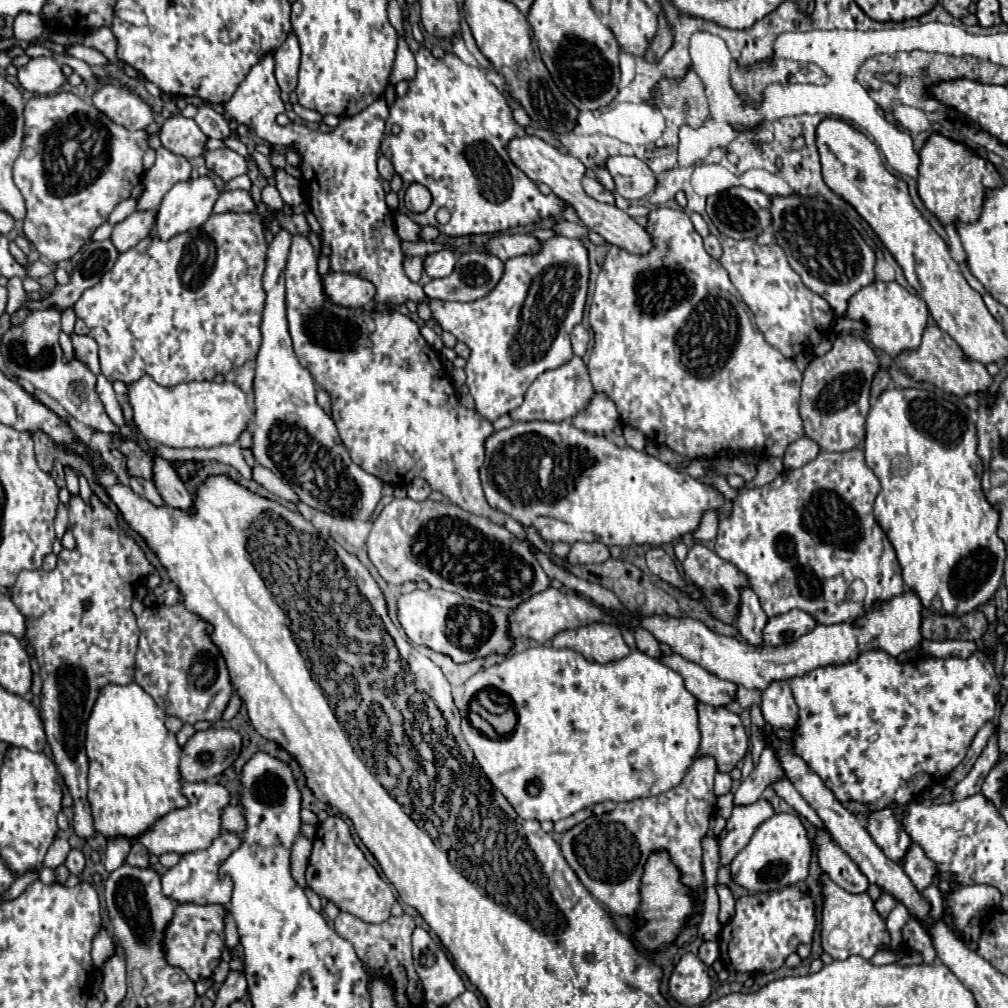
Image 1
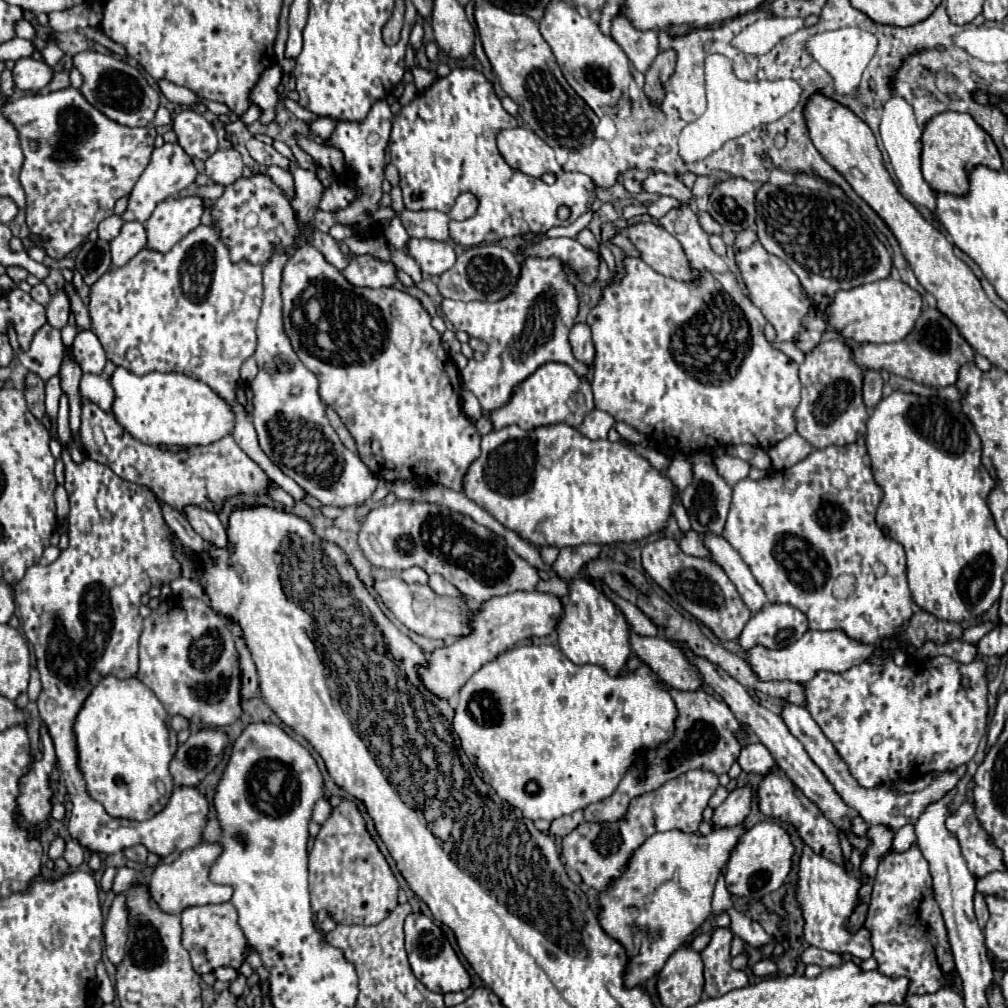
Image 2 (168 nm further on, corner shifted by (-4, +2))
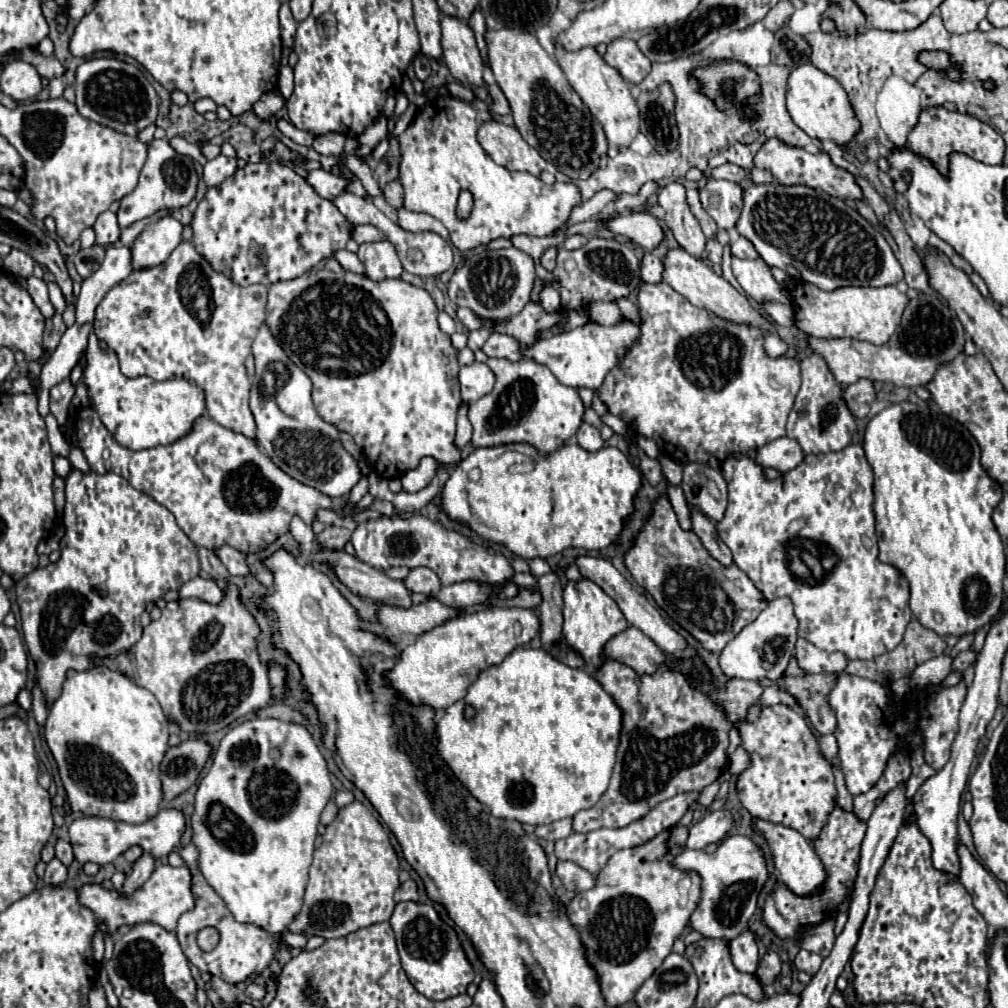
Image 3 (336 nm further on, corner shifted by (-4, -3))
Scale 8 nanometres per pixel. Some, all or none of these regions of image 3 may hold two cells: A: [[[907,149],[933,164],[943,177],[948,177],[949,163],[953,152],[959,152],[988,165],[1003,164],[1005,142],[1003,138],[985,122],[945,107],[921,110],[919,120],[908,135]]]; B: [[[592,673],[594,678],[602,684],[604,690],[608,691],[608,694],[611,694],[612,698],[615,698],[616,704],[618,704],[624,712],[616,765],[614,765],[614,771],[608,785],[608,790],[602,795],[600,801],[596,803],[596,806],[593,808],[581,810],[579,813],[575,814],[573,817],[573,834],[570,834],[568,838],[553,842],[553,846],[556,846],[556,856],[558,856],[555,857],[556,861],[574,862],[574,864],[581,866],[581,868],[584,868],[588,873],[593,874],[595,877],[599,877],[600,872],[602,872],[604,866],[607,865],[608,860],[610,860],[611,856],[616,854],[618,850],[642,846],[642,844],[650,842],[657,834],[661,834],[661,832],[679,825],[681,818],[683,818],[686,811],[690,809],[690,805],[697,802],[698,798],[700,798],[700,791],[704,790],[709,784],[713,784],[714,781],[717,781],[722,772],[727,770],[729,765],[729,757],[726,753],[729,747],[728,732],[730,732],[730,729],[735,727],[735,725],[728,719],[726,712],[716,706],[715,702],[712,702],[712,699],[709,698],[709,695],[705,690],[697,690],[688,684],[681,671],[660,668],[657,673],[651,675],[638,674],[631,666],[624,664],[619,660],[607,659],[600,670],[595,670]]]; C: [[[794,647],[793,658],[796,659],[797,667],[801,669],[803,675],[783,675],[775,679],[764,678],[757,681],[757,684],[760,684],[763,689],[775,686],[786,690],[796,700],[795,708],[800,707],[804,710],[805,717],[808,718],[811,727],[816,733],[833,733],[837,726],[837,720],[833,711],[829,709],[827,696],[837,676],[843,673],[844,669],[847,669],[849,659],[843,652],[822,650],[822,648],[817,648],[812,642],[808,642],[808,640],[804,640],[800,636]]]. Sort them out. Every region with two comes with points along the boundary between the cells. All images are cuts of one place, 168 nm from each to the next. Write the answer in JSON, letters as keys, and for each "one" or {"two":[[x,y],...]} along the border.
{"A":"one","B":{"two":[[699,791],[683,791],[668,797],[623,827],[573,833]]},"C":{"two":[[838,674],[815,673],[803,675]]}}

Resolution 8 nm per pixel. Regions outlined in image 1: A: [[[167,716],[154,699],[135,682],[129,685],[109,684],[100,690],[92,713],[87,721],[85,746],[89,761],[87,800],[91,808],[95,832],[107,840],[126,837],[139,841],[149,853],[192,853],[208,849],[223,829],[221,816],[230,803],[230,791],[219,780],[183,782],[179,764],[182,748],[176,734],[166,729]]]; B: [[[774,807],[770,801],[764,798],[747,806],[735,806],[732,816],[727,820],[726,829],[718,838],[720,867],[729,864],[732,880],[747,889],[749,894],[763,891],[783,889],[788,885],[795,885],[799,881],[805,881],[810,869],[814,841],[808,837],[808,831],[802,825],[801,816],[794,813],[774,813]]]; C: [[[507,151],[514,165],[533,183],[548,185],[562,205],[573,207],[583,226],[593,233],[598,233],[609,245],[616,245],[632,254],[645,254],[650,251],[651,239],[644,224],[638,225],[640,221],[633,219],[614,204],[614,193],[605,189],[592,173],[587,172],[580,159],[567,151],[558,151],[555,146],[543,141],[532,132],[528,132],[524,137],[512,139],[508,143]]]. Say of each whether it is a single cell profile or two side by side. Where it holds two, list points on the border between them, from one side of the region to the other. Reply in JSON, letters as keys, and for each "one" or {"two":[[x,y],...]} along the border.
{"A":{"two":[[183,782],[181,791],[188,804],[185,807],[175,808],[164,814],[135,840]]},"B":{"two":[[774,815],[764,820],[755,829],[749,841],[733,857],[730,864]]},"C":{"two":[[588,172],[581,179],[583,189],[597,200],[613,204]]}}

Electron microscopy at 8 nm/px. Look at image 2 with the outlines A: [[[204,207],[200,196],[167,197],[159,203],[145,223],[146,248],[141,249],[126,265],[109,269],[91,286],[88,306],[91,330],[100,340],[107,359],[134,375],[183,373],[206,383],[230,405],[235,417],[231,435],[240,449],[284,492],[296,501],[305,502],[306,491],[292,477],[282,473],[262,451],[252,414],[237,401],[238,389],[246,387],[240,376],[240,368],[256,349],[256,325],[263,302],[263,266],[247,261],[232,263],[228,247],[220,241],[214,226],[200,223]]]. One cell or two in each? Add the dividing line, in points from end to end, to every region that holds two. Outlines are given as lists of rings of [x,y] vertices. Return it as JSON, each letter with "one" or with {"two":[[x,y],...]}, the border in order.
{"A":{"two":[[200,225],[198,224],[192,228],[166,252],[146,248]]}}

